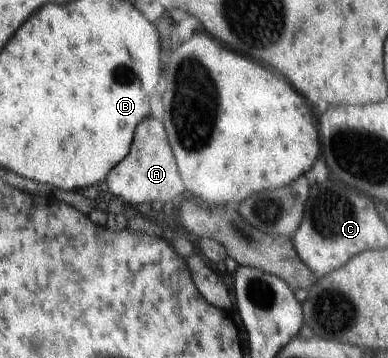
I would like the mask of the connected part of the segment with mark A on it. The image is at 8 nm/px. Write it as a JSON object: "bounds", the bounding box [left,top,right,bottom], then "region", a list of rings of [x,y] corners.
{"bounds":[107,117,188,210],"region":[[[151,117],[151,121],[143,121],[139,125],[130,155],[111,171],[107,182],[115,197],[124,199],[132,210],[139,205],[147,205],[147,202],[155,207],[166,206],[173,199],[183,196],[188,189],[179,169],[174,146],[171,145],[170,133],[163,121]]]}

